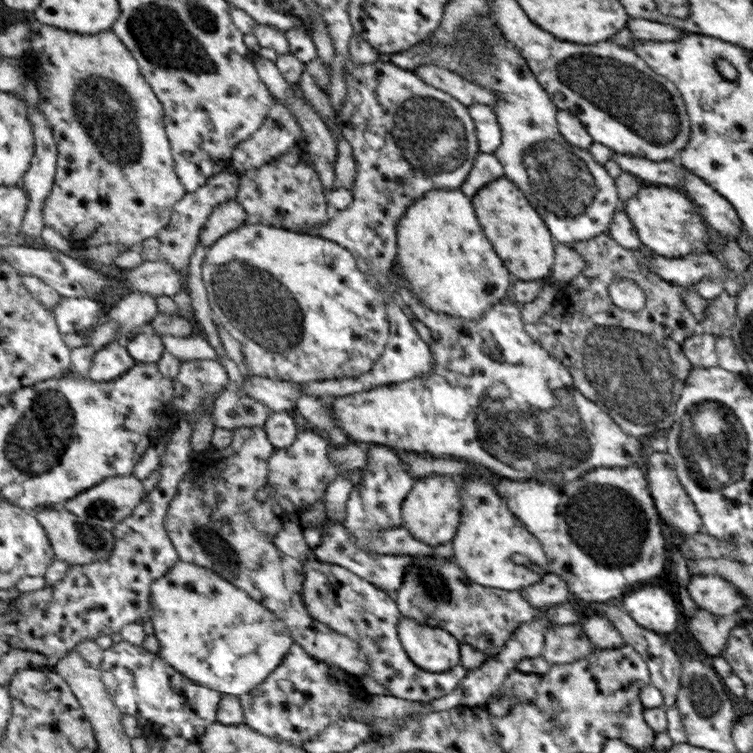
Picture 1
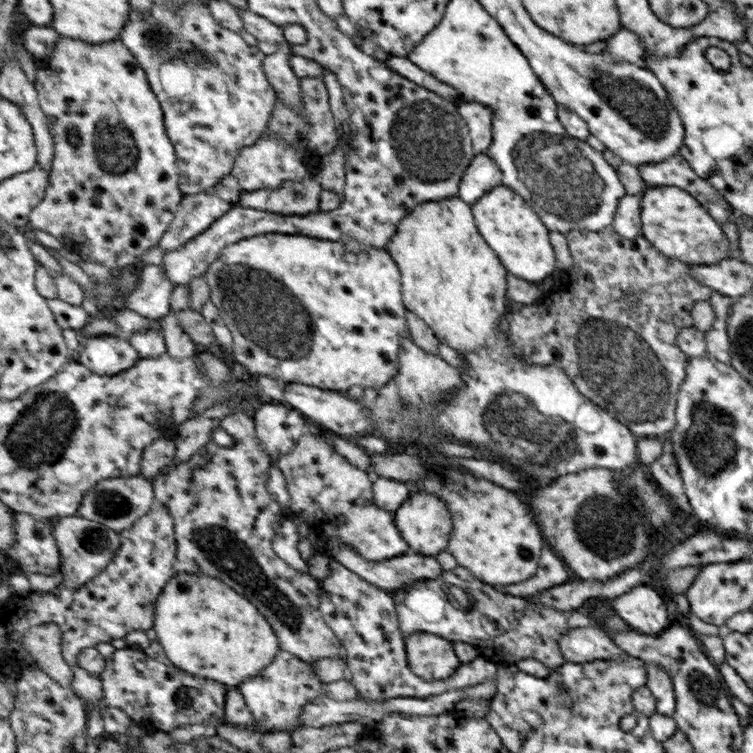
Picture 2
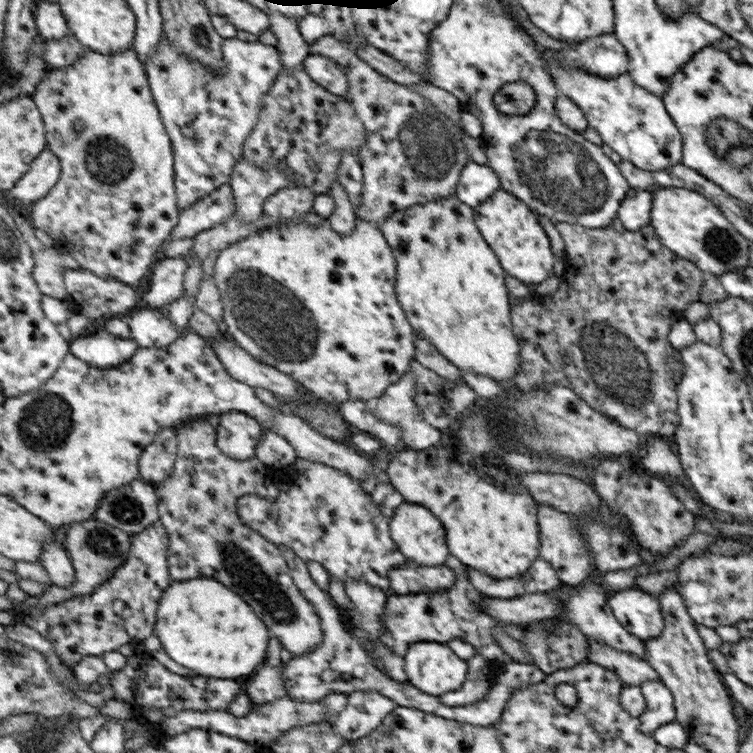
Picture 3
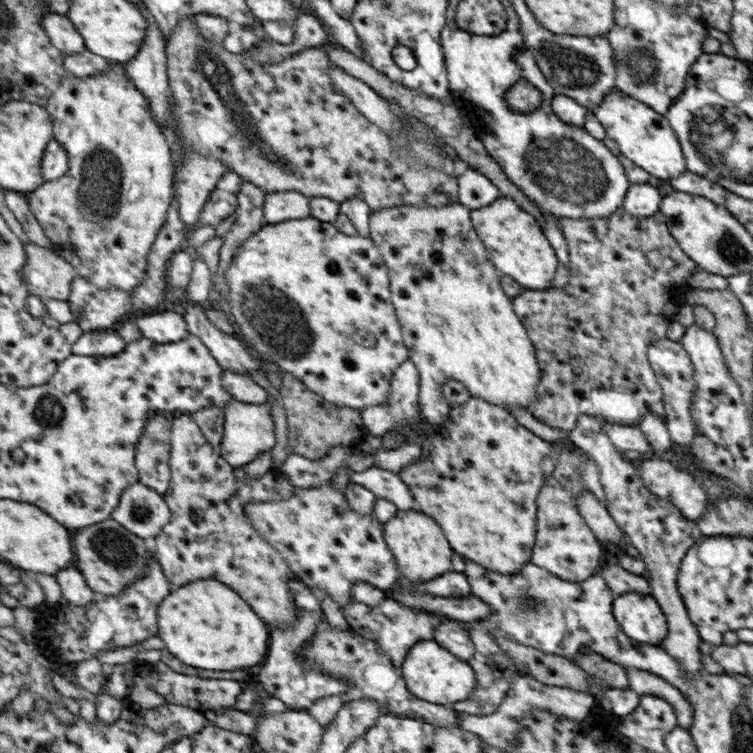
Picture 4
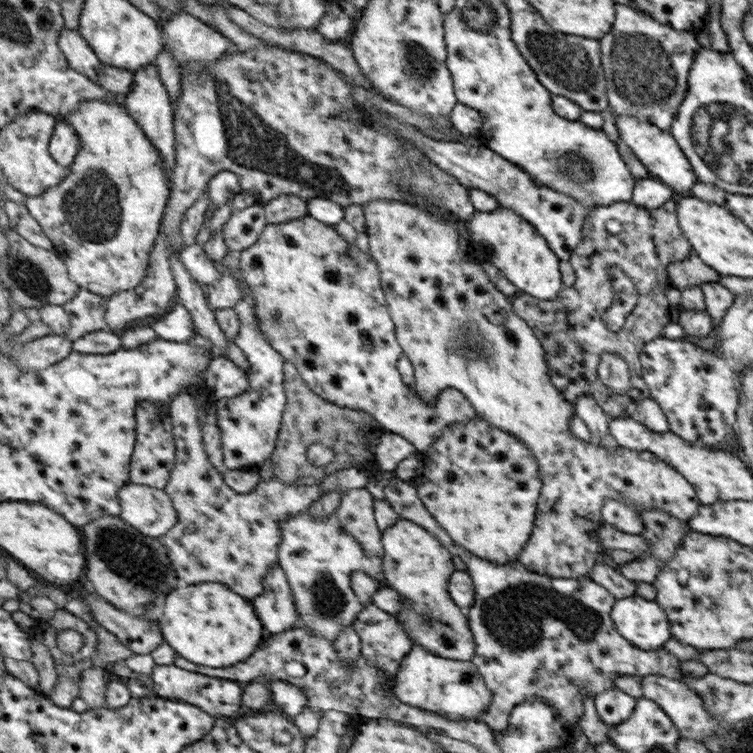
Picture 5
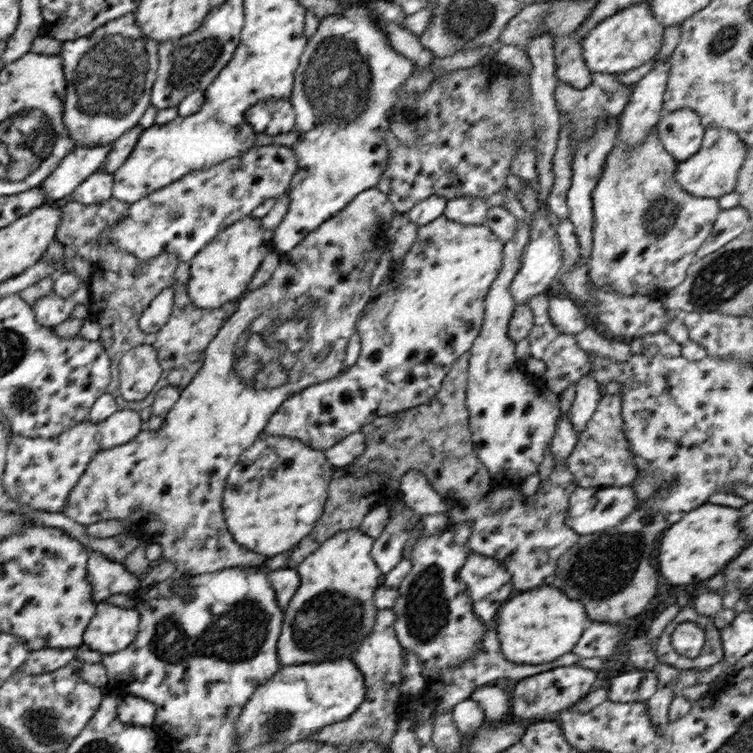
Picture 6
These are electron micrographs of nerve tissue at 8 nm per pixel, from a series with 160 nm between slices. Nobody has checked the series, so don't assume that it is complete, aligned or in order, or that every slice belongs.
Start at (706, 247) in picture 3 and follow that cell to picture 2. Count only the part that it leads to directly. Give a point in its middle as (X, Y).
(672, 221)

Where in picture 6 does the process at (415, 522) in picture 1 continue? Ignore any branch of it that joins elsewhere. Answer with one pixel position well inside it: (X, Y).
(333, 609)

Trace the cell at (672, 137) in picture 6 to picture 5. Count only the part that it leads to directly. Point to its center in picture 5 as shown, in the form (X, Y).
(66, 142)

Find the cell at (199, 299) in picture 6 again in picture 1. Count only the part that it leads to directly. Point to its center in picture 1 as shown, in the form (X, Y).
(520, 236)

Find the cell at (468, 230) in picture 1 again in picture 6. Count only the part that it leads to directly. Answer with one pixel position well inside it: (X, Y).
(291, 333)

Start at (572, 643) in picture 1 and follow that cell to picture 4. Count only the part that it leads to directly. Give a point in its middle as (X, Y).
(646, 684)

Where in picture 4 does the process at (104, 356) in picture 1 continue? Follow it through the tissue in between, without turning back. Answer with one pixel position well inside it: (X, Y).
(89, 344)

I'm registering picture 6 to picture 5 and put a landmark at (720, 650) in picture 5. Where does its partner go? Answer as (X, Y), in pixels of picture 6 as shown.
(32, 650)

